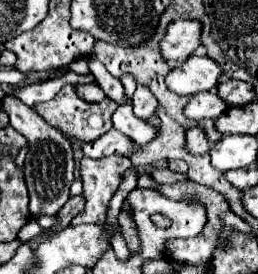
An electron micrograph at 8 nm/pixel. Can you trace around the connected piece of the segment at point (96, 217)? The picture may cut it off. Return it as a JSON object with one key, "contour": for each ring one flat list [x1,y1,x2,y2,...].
{"contour":[[87,156,81,158,83,196,87,204,85,210,73,218,73,226,105,224,109,200,119,188,121,174,127,168,131,168,131,160,125,156,107,156,99,160,91,160]]}

